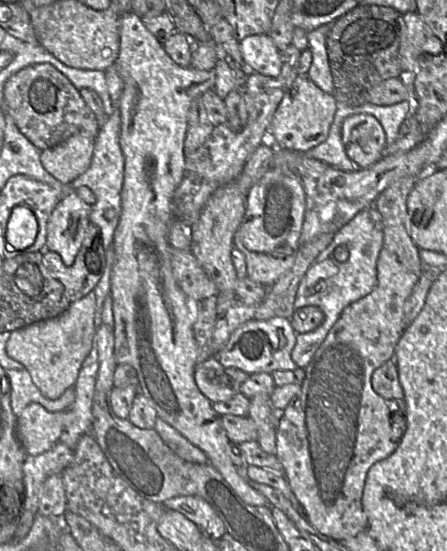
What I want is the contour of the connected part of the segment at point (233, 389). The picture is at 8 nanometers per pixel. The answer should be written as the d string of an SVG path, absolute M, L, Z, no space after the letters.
M215 356L197 364L195 382L200 391L212 402L226 401L239 393L249 374L222 365Z

